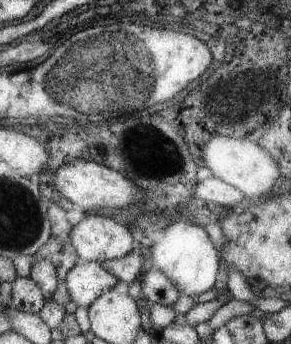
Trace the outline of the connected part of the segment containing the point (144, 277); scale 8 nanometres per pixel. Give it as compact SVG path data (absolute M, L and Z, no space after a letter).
M156 267L144 272L140 277L141 292L150 303L172 306L173 302L182 295L177 290L177 286Z

